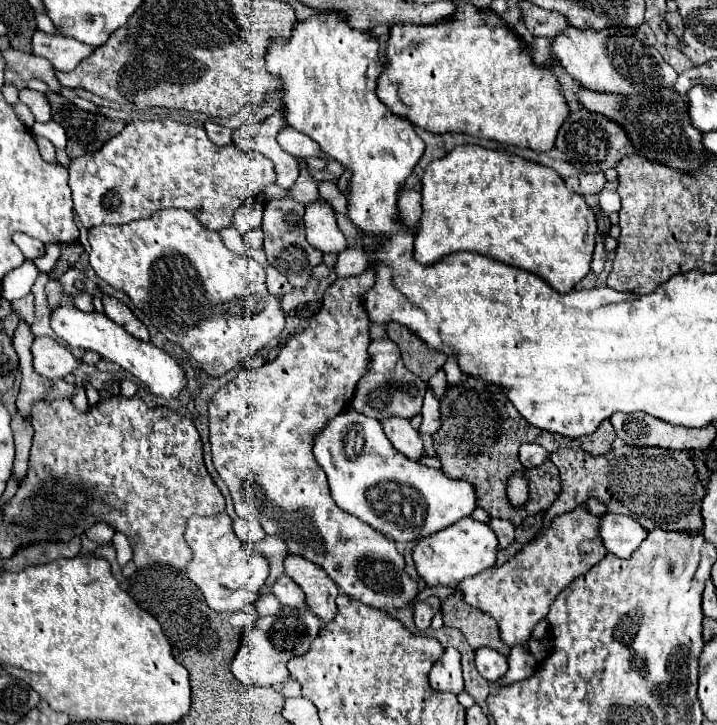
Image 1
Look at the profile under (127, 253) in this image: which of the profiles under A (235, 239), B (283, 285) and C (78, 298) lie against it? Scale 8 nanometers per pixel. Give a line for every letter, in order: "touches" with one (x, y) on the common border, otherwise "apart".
A: touches (233, 250)
B: touches (266, 286)
C: apart

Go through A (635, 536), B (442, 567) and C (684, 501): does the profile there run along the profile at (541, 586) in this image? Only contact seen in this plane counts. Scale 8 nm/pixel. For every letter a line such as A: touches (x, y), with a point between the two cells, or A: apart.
A: touches (599, 537)
B: touches (474, 574)
C: touches (574, 509)

